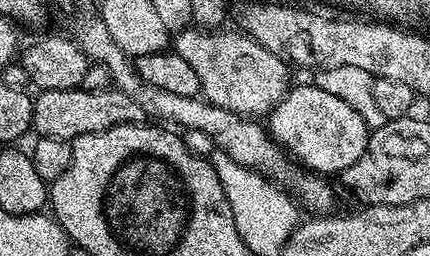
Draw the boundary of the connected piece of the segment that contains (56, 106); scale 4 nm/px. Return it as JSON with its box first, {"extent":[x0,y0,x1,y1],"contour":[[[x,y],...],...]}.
{"extent":[33,88,148,141],"contour":[[[108,88],[100,91],[76,89],[43,89],[34,97],[33,132],[38,137],[55,137],[70,141],[85,133],[108,131],[121,125],[145,125],[148,119],[144,111],[124,95],[124,91]]]}

